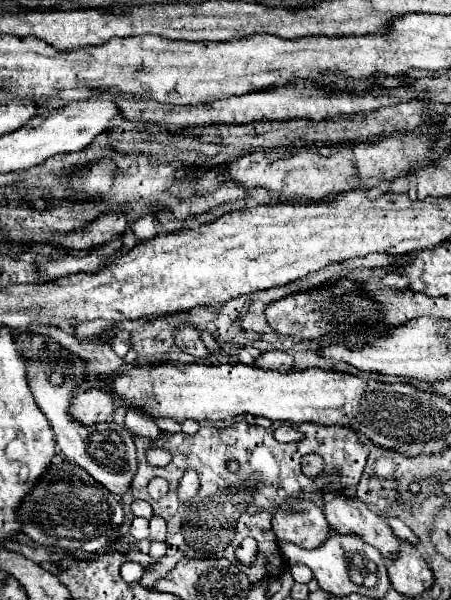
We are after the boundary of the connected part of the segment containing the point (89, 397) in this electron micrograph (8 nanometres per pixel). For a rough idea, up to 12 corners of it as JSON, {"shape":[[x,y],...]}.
{"shape":[[95,386],[73,398],[69,416],[83,426],[107,422],[115,398]]}

